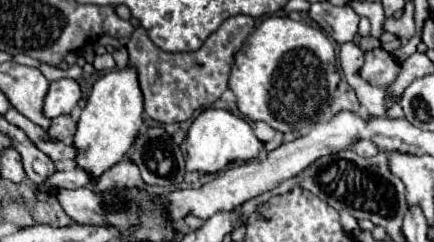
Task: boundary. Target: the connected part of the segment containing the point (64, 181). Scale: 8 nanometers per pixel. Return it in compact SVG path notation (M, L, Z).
M75 166L69 172L55 172L45 184L41 184L41 190L49 190L49 188L79 188L79 186L89 186L91 178L89 174L85 174L85 170L81 170L79 166Z

